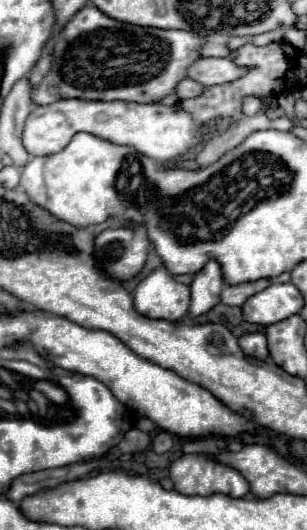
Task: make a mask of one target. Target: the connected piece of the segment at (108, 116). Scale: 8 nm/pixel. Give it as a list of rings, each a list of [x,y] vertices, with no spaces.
[[[59,99],[49,105],[37,105],[27,121],[23,131],[23,145],[31,155],[53,155],[67,147],[71,137],[79,131],[93,133],[117,145],[129,145],[139,153],[155,161],[175,161],[185,155],[189,149],[197,147],[203,141],[201,127],[211,127],[215,121],[199,125],[191,113],[179,109],[177,105],[139,105],[125,101],[87,101],[87,99]]]

